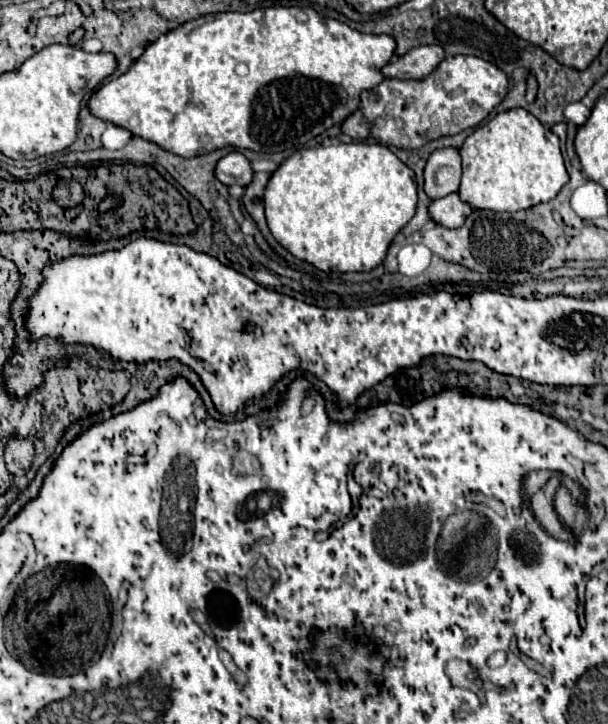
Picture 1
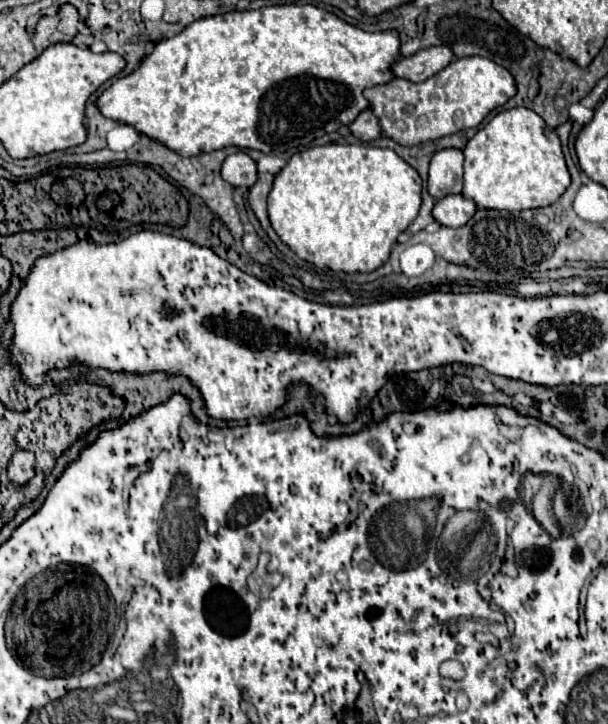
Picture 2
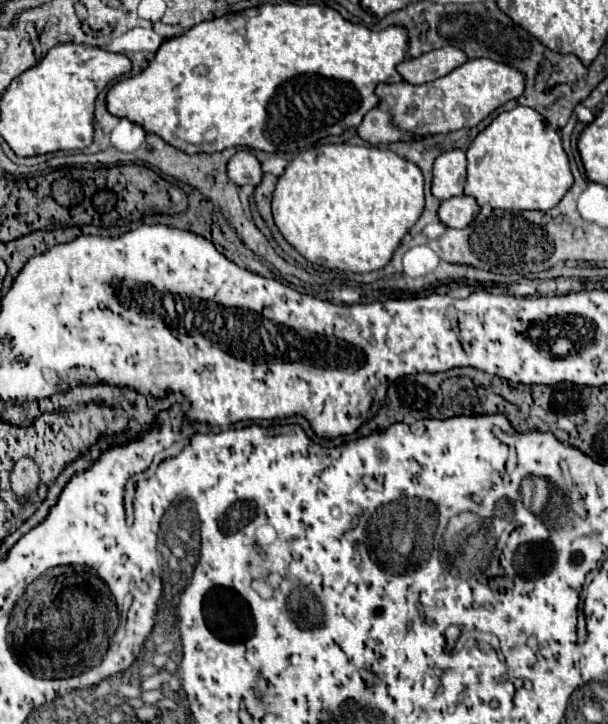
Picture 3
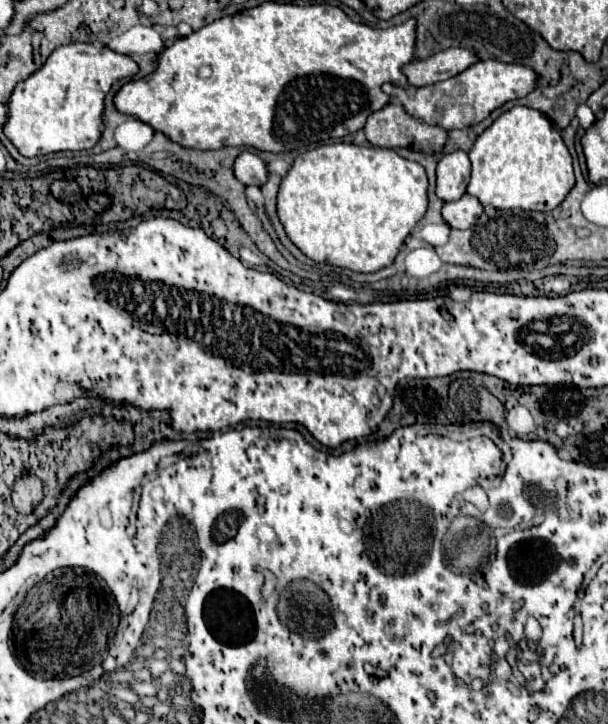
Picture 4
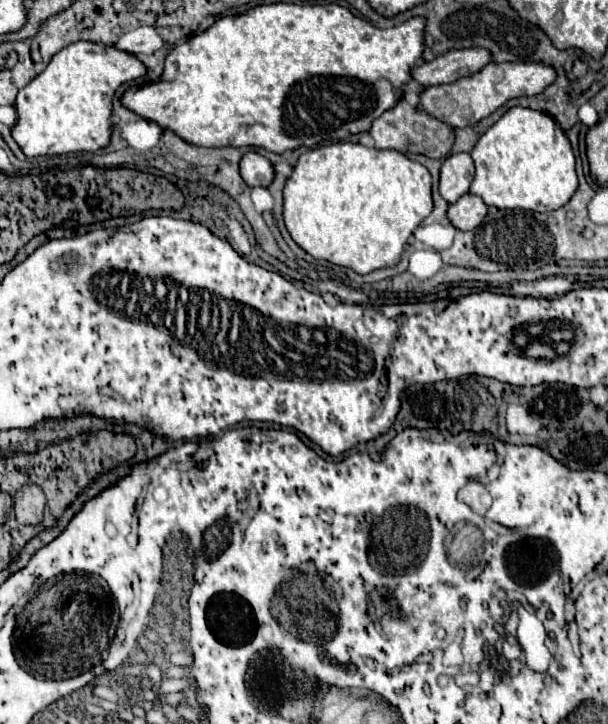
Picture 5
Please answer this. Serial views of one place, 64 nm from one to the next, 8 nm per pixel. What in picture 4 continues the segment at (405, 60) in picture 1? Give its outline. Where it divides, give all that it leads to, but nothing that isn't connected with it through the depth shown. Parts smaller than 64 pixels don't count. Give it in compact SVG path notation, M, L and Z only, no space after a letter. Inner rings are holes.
M448 48L432 54L428 60L412 60L402 68L412 86L428 86L448 80L476 62L476 56L464 48Z

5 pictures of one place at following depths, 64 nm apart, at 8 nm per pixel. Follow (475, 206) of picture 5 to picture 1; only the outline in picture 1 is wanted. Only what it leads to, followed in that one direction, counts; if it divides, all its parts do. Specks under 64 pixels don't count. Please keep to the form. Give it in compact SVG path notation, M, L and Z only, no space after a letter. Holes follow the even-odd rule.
M456 192L448 194L444 198L432 200L428 206L430 218L444 228L460 228L470 212L472 212L472 208L466 202L462 202Z

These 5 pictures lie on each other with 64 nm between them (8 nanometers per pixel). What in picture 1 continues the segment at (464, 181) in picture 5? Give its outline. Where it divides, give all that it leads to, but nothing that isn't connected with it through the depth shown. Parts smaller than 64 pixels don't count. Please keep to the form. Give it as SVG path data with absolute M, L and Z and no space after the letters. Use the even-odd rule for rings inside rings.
M456 148L434 150L424 166L424 192L432 200L448 196L458 190L460 174L460 154Z

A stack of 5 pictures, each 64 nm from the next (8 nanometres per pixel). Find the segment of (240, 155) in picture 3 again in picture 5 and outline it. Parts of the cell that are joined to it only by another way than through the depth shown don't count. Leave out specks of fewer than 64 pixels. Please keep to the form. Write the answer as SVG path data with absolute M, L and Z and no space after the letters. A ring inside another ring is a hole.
M246 152L240 160L240 176L250 188L268 186L274 178L274 170L268 158L260 156L258 152Z

